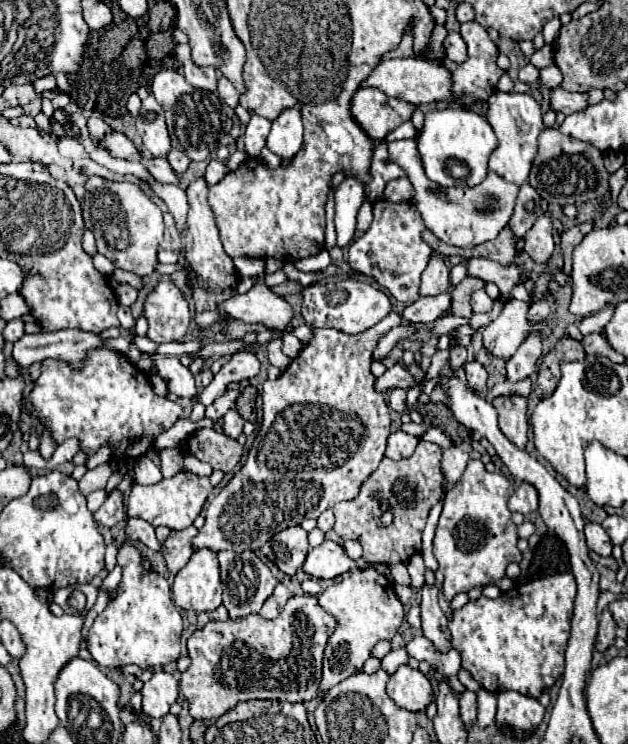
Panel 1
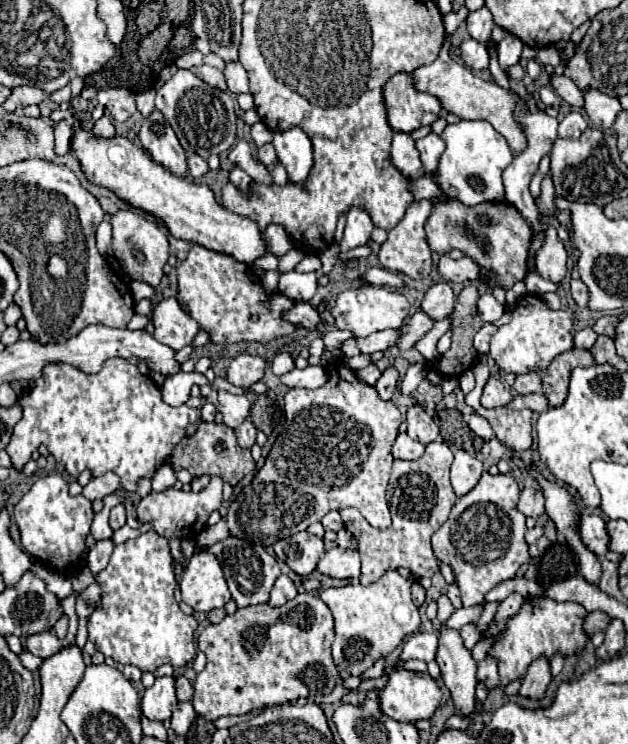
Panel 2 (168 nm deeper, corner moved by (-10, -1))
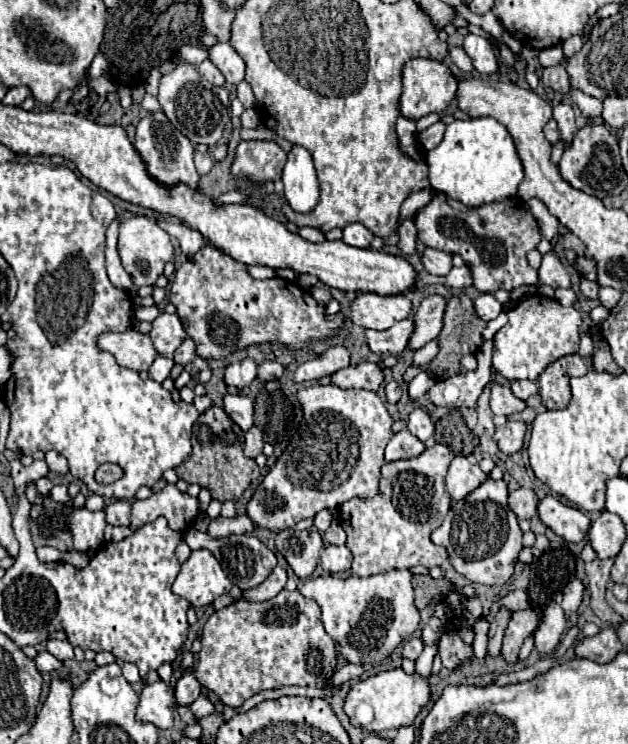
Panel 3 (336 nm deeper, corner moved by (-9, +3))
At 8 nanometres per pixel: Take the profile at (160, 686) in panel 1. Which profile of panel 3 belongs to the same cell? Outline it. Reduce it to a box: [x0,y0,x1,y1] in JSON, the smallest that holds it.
[136,680,174,728]

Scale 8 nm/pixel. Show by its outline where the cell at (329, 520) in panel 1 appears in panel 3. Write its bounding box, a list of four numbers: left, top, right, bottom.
[314,508,336,532]

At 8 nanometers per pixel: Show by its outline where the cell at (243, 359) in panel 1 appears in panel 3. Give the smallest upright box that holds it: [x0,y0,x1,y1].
[224,358,256,388]

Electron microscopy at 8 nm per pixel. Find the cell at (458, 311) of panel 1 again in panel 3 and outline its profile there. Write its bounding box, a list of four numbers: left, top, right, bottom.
[406,294,486,382]

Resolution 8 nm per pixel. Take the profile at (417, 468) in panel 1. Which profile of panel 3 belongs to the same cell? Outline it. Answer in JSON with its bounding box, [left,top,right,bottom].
[340,444,454,578]

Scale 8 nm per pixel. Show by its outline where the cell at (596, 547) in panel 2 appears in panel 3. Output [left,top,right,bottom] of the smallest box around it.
[538,496,590,542]

